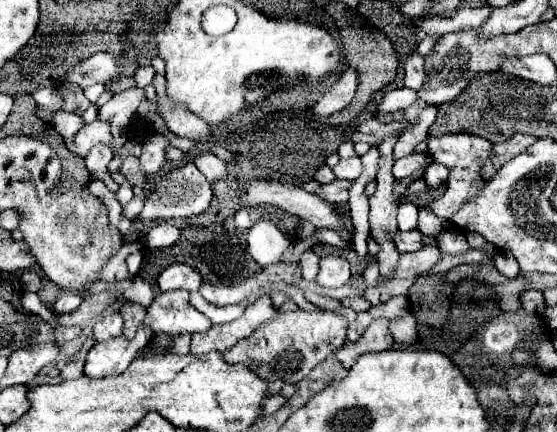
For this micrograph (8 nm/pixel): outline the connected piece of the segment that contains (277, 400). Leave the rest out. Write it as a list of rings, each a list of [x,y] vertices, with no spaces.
[[[274,394],[274,396],[270,396],[268,402],[264,404],[264,416],[266,416],[266,414],[274,414],[274,412],[278,412],[286,402],[288,402],[288,400],[286,400],[282,394]]]

